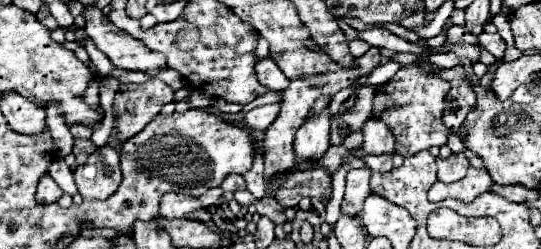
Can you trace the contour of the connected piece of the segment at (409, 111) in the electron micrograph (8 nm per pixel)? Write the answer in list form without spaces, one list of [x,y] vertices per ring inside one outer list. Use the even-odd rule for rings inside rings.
[[[408,64],[402,70],[394,74],[386,84],[376,88],[374,96],[374,108],[370,118],[382,120],[388,130],[396,138],[396,154],[402,156],[412,156],[422,150],[428,150],[432,146],[444,146],[448,142],[450,130],[444,126],[442,116],[444,116],[444,100],[450,92],[452,84],[444,82],[436,74],[428,72],[426,68],[420,68],[416,64]]]

